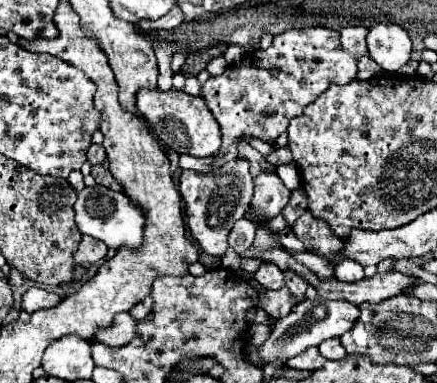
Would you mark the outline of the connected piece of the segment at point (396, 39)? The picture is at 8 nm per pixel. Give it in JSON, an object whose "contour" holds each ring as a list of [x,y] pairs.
{"contour":[[[376,23],[368,31],[368,53],[370,57],[390,73],[396,73],[410,59],[412,43],[408,33],[394,23]]]}

